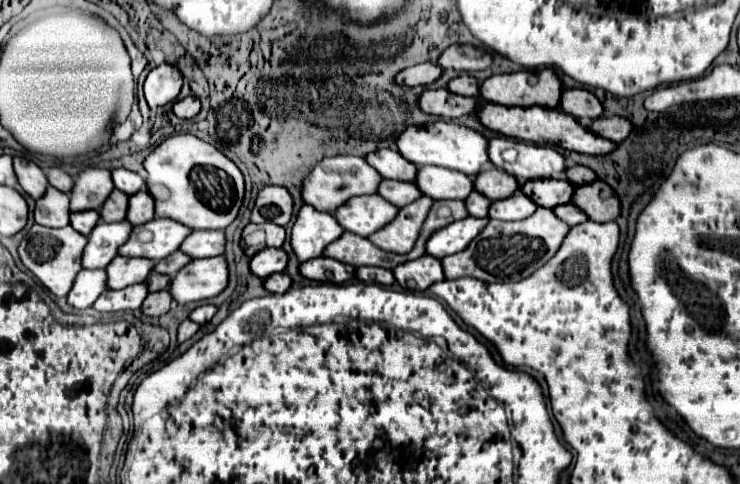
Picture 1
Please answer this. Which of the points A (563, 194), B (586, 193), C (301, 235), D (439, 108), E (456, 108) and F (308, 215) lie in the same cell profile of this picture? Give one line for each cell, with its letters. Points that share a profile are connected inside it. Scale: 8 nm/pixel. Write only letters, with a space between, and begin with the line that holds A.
A
B
C F
D E

